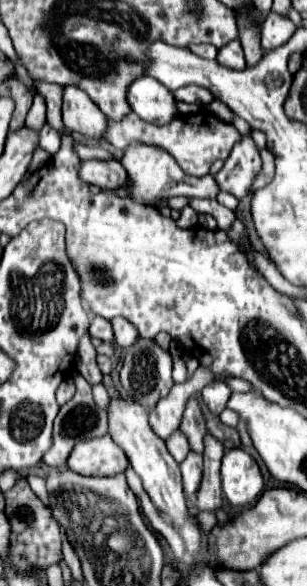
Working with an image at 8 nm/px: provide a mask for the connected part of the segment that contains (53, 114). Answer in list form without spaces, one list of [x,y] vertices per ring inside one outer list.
[[[35,81],[35,89],[45,99],[45,105],[47,105],[47,123],[55,131],[59,131],[59,133],[67,131],[67,127],[61,121],[61,85],[45,83],[45,81]]]

